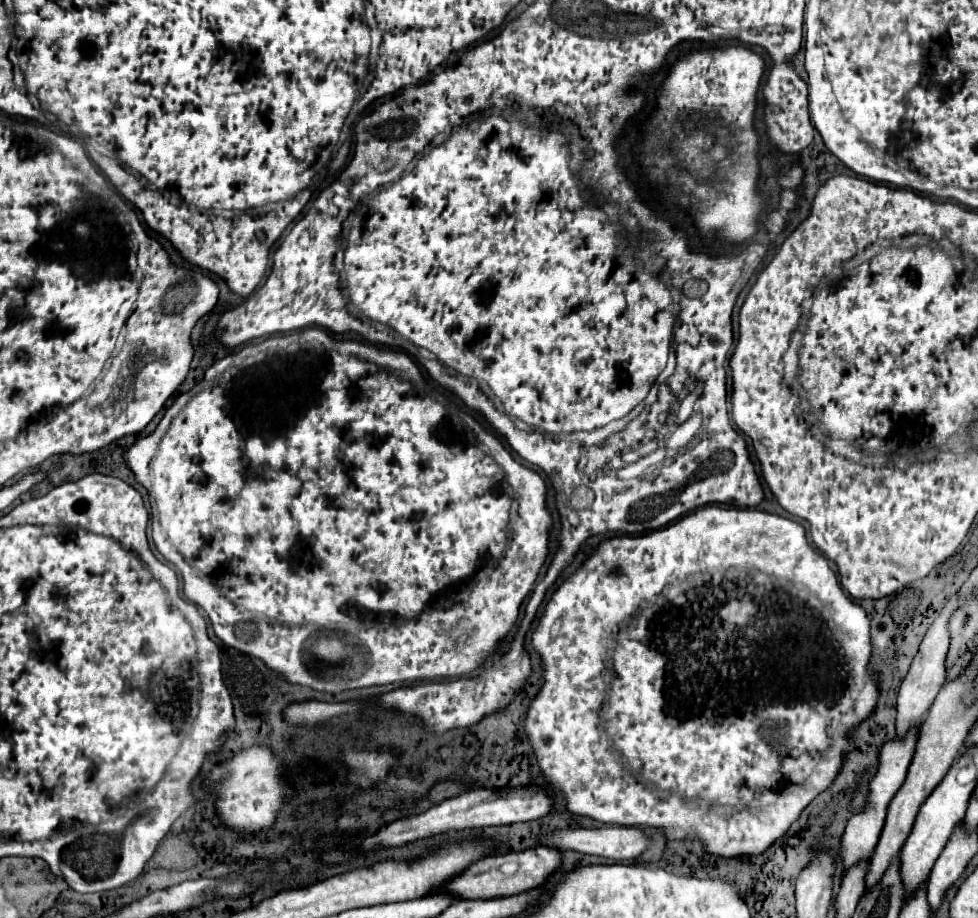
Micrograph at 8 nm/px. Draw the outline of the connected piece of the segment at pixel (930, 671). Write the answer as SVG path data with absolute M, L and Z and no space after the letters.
M952 597L946 607L942 609L940 617L932 623L932 627L928 629L918 655L912 661L912 667L906 675L906 679L900 685L900 693L898 693L898 717L896 717L896 737L902 741L910 731L918 729L924 715L928 713L930 705L934 703L938 691L942 689L944 681L946 681L946 669L944 669L944 655L948 651L948 615L952 615L952 611L956 609L956 597Z

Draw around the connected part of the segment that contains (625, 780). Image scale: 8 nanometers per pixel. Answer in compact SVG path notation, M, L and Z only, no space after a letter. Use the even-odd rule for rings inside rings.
M711 504L711 505L707 505L707 506L705 506L705 507L704 507L704 509L698 509L698 511L696 511L696 513L692 513L692 515L688 515L688 517L684 517L684 519L680 519L680 521L678 521L678 523L672 523L672 525L670 525L670 527L666 527L666 529L658 529L658 531L652 531L652 533L648 533L648 535L644 535L644 537L626 537L626 535L622 535L622 537L614 537L614 539L608 539L608 541L604 541L604 543L600 543L600 547L598 547L598 549L596 549L596 553L594 553L594 555L592 555L592 557L590 557L590 559L588 559L588 561L586 561L586 563L584 563L584 567L582 567L582 569L578 569L578 571L576 571L576 573L574 573L574 575L570 575L570 577L568 577L568 579L566 579L566 581L564 581L564 583L562 583L562 585L560 585L560 587L558 587L558 589L556 589L556 593L554 593L554 595L552 595L552 599L550 599L550 603L548 603L548 605L546 605L546 613L544 613L544 617L542 617L542 619L540 619L540 623L538 623L538 627L536 627L536 629L534 629L534 635L532 635L532 645L534 645L534 647L536 647L536 651L538 651L538 653L540 653L540 655L542 655L542 661L544 661L544 679L546 679L546 683L544 683L544 687L542 687L542 691L540 691L540 693L538 693L538 695L536 695L536 699L534 699L534 701L532 701L532 705L530 705L530 709L528 709L528 717L526 717L526 733L528 733L528 737L530 737L530 741L532 741L532 745L534 745L534 751L536 751L536 755L538 755L538 765L540 765L540 769L542 769L542 771L544 771L544 775L546 775L546 779L548 779L548 783L550 783L550 785L552 785L552 787L554 787L554 791L556 791L556 793L558 793L558 795L564 795L564 799L566 799L566 803L568 803L568 809L570 809L570 811L572 811L572 813L576 813L576 815L584 815L584 817L592 817L592 819L596 819L596 821L602 821L602 823L614 823L614 825L628 825L628 827L658 827L658 829L664 829L664 831L666 831L666 835L668 835L668 839L694 839L694 837L698 837L698 839L700 839L700 841L702 841L702 845L704 845L704 849L706 849L706 851L708 851L708 853L716 853L716 855L722 855L722 857L740 857L740 855L752 855L752 853L760 853L760 851L764 851L764 849L766 849L766 847L770 847L770 843L774 843L774 841L776 841L776 839L778 839L778 837L782 837L782 835L784 835L784 833L786 833L786 831L788 831L788 827L790 827L790 823L794 823L794 821L796 821L796 819L798 819L798 813L800 813L800 811L802 811L802 809L804 809L804 807L806 807L806 805L808 805L808 803L810 803L810 801L812 801L812 799L814 799L814 797L816 797L816 795L818 795L818 793L821 793L821 792L823 792L823 791L825 791L825 790L826 790L826 789L828 789L828 787L830 787L830 786L831 786L831 784L832 784L832 783L833 783L833 781L834 781L834 779L835 779L835 777L836 777L836 775L837 775L837 774L838 774L838 773L839 773L839 771L840 771L840 770L841 770L841 768L842 768L842 765L843 765L843 760L844 760L844 757L845 757L845 755L846 755L846 752L847 752L847 750L848 750L848 748L849 748L849 741L850 741L850 737L852 737L852 733L854 733L854 731L855 731L855 730L856 730L856 727L858 727L858 725L860 725L860 723L863 723L863 722L864 722L864 719L866 719L866 717L868 717L868 715L870 715L870 713L872 713L872 709L875 709L875 707L876 707L876 705L877 705L877 701L878 701L878 697L879 697L879 689L878 689L878 684L877 684L877 679L878 679L878 678L874 678L874 677L872 677L872 675L870 675L870 673L866 673L866 665L868 665L868 659L870 659L870 658L871 658L871 655L872 655L872 645L871 645L871 643L870 643L870 619L869 619L869 618L868 618L868 615L867 615L867 613L866 613L866 612L865 612L865 610L864 610L864 609L863 609L863 608L862 608L862 607L860 607L860 606L859 606L859 605L855 605L855 604L854 604L854 603L850 603L850 601L848 601L848 597L846 597L846 595L844 595L844 591L843 591L843 589L842 589L842 587L841 587L841 584L840 584L840 582L839 582L839 579L838 579L838 576L837 576L837 573L836 573L836 572L835 572L835 571L833 571L833 570L832 570L832 569L830 569L830 567L828 567L828 559L826 559L826 557L824 557L824 553L820 553L820 551L816 551L816 549L814 549L814 547L812 547L812 545L810 545L810 543L808 543L808 539L806 539L806 531L804 531L804 527L802 527L802 525L800 525L800 523L794 523L794 521L790 521L790 519L786 519L786 517L780 517L780 515L772 515L772 513L764 513L764 511L754 511L754 509L753 509L753 508L744 508L744 509L737 509L737 508L735 508L735 507L724 507L724 506L723 506L723 505L720 505L720 504ZM714 567L722 567L722 569L728 569L728 567L744 567L744 569L750 569L750 571L744 571L744 569L728 569L728 571L708 571L708 569L714 569ZM652 597L656 597L656 599L654 599L654 601L652 601L652 603L648 603L648 607L644 607L644 609L642 609L642 611L640 611L640 599L644 599L644 603L646 603L646 601L650 601L650 599L652 599ZM862 639L866 639L866 643L864 643L864 645L866 645L866 647L860 647L860 641L862 641ZM850 709L851 709L851 710L852 710L852 717L850 717L850 719L852 719L852 722L851 722L851 723L849 723L849 724L844 724L844 723L843 723L843 721L842 721L842 715L844 715L844 713L848 713L848 711L850 711ZM606 733L608 733L608 737L610 737L610 741L612 741L612 745L614 745L614 747L616 747L616 749L620 749L620 755L622 755L622 757L626 757L626 759L628 759L628 761L632 761L632 763L634 763L634 765L638 765L638 771L640 771L640 773L642 773L642 777L644 777L644 779L646 779L646 781L648 781L648 783L652 783L652 785L654 785L654 787L656 787L656 789L666 789L666 791L672 791L672 793L676 793L676 795L678 795L678 797L686 797L686 799L690 799L690 801L694 801L694 803L684 803L684 799L672 799L672 795L668 795L668 799L664 799L664 797L660 797L660 795L658 795L658 793L656 793L656 791L654 791L654 789L652 789L652 787L648 787L648 785L644 785L644 781L636 781L636 779L634 779L634 777L632 777L632 775L630 775L630 773L628 773L628 769L626 769L626 765L624 765L624 763L620 763L620 761L618 761L618 759L616 759L616 753L614 753L614 751L612 751L612 747L610 747L610 743L608 743L608 739L606 739ZM696 803L706 803L706 805L724 805L724 807L722 807L722 811L720 811L720 813L716 813L716 811L706 811L706 809L704 809L704 807L696 807Z

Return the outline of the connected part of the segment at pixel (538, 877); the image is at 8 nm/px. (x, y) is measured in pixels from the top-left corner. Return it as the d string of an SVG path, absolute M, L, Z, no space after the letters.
M538 845L534 849L526 849L520 853L506 853L506 855L494 855L486 857L478 863L474 863L470 869L466 869L462 875L452 879L444 891L456 893L462 899L492 899L492 897L504 897L522 893L534 887L540 887L552 873L556 873L562 865L562 851L556 847L544 847Z

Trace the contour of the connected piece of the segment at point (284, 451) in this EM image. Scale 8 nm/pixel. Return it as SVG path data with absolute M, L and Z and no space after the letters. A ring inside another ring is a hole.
M310 327L290 333L286 337L270 337L262 343L246 345L244 349L218 359L206 370L203 379L193 389L176 398L150 435L136 439L136 443L126 449L126 453L122 455L124 463L130 467L136 481L147 489L149 503L154 508L154 511L150 512L153 542L156 549L164 555L164 559L180 571L183 594L194 605L204 609L216 637L226 647L238 649L252 657L260 657L260 661L268 669L278 673L288 683L304 685L324 693L342 693L374 685L414 685L422 681L466 677L480 669L491 657L489 655L500 653L499 641L502 643L506 635L512 631L520 613L520 605L532 591L540 575L540 569L546 563L550 537L548 533L552 529L552 515L546 507L546 483L534 469L520 465L500 443L496 433L486 429L480 421L468 415L466 423L466 419L460 415L460 407L432 399L424 391L424 377L420 373L402 375L406 373L404 369L394 371L390 367L376 365L366 357L354 353L340 353L336 345L340 343L320 327ZM464 577L470 577L466 581L469 584L453 595L442 595L444 591L448 591L448 587L456 587L456 583L460 583ZM250 589L268 591L254 593ZM364 611L374 613L366 620ZM274 623L314 625L333 630L335 634L341 630L343 638L332 638L326 650L323 650L323 655L329 658L329 663L342 664L340 671L308 671L302 659L302 643L310 635L310 627L280 627Z

